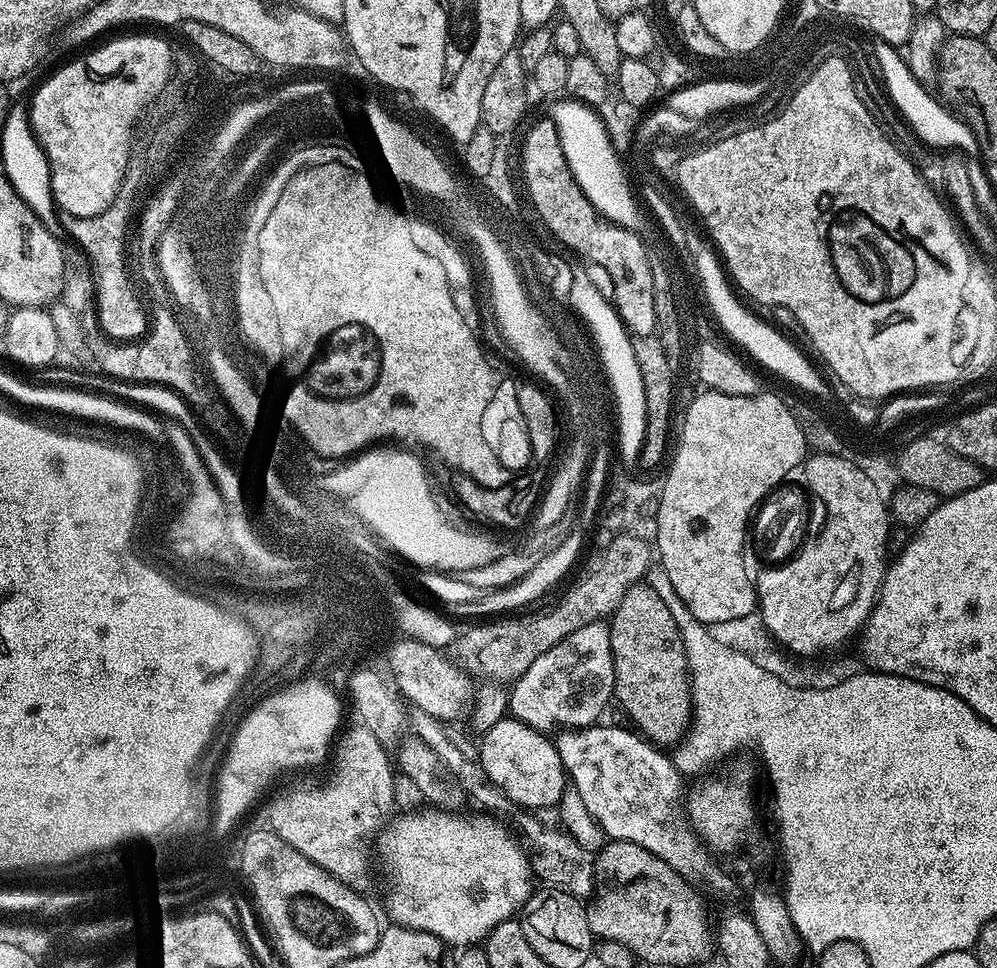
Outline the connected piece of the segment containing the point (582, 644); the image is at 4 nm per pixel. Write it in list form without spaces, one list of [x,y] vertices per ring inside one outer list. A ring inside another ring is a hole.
[[[605,621],[592,622],[590,626],[582,626],[582,630],[574,630],[570,638],[562,638],[558,646],[546,650],[537,658],[530,670],[522,674],[511,685],[508,712],[515,719],[529,724],[537,732],[551,733],[551,728],[556,730],[579,730],[591,728],[597,723],[596,720],[604,712],[604,707],[614,700],[616,687],[614,686],[614,658],[610,646],[611,627]]]

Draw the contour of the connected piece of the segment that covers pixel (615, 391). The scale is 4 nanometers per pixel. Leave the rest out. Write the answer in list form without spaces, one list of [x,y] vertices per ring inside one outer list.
[[[581,271],[584,278],[584,289],[573,297],[575,310],[584,314],[584,319],[592,322],[596,336],[593,338],[596,349],[599,351],[601,364],[605,368],[608,390],[614,410],[614,428],[616,438],[618,434],[618,452],[621,460],[628,466],[639,465],[639,455],[643,448],[645,432],[647,430],[646,394],[642,372],[635,356],[634,342],[629,331],[618,315],[609,297],[600,290],[596,280],[589,271]]]

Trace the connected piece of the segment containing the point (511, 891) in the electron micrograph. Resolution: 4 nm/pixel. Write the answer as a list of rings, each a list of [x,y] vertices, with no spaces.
[[[439,810],[427,812],[426,816],[405,815],[391,825],[391,923],[434,934],[446,946],[479,945],[487,941],[494,926],[513,919],[532,895],[534,877],[528,855],[503,823],[466,820]]]

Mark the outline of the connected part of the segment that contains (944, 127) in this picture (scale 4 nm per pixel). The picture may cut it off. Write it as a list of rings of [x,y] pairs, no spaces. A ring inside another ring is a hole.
[[[883,42],[877,43],[876,60],[879,75],[882,77],[882,83],[888,89],[888,97],[894,102],[894,106],[903,116],[907,124],[910,125],[916,137],[931,148],[941,150],[955,150],[969,162],[979,161],[981,159],[980,147],[976,141],[976,135],[972,133],[972,128],[955,111],[947,112],[938,101],[935,100],[933,93],[921,86],[915,80],[914,74],[908,69],[907,59],[900,56],[895,47]]]

